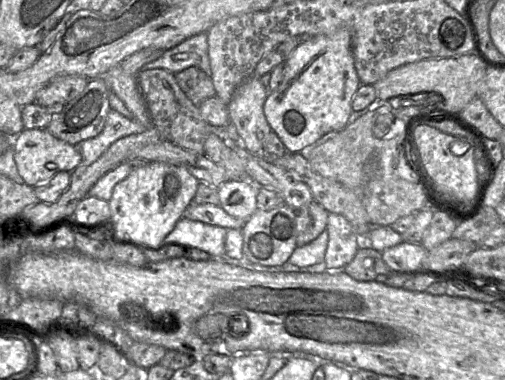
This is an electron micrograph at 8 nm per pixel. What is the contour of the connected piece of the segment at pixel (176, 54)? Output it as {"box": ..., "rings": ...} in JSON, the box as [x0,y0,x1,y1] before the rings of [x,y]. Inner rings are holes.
{"box":[141,33,211,76],"rings":[[[207,33],[191,36],[165,50],[159,58],[145,64],[141,70],[165,69],[176,74],[189,67],[196,67],[211,76]]]}

